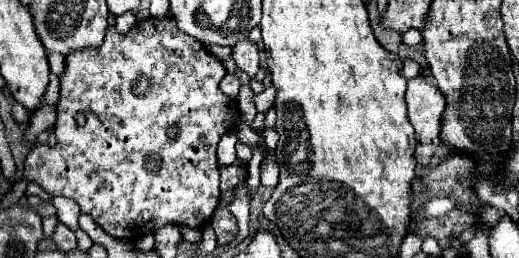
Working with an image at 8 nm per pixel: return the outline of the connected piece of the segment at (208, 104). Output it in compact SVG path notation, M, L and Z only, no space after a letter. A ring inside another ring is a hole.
M149 17L143 19L139 23L135 23L127 33L119 33L115 31L115 27L109 25L109 29L105 31L105 41L101 47L97 49L79 49L77 53L67 53L65 55L65 69L59 77L59 85L61 85L61 93L59 93L59 103L57 103L57 121L55 121L55 133L57 133L57 143L55 145L35 145L25 159L25 179L33 181L37 185L41 185L47 193L51 195L63 195L69 199L75 199L81 207L81 213L89 213L97 225L101 225L101 229L117 239L129 239L129 241L137 241L141 235L145 233L153 233L159 227L167 225L167 223L175 223L181 227L195 227L195 229L203 229L209 225L211 215L215 211L215 207L219 205L219 165L217 165L217 157L215 157L215 149L219 143L219 137L231 129L233 121L239 117L237 111L237 101L223 95L219 91L219 81L225 77L225 65L221 59L217 59L215 55L211 55L197 39L189 37L187 33L181 33L177 29L177 23L173 17ZM75 113L83 113L85 115L85 125L77 127L75 123ZM169 125L179 125L179 137L177 141L167 141L165 129Z

